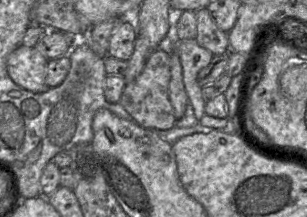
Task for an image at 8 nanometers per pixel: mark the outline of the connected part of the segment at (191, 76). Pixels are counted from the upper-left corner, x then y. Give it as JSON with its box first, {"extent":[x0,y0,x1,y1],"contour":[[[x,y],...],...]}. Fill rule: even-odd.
{"extent":[177,39,214,121],"contour":[[[195,39],[179,41],[177,52],[182,66],[182,76],[189,104],[192,105],[197,121],[205,115],[206,100],[198,84],[198,72],[207,66],[214,54],[198,45]]]}

